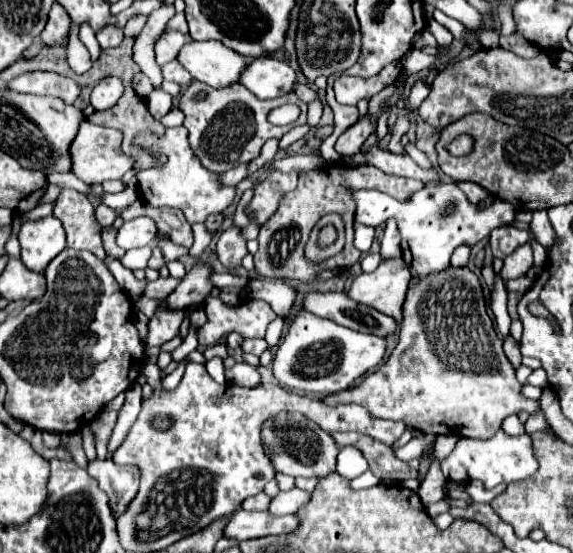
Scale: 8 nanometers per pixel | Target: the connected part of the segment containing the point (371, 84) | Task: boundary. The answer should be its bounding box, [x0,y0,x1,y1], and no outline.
[335,62,401,104]

